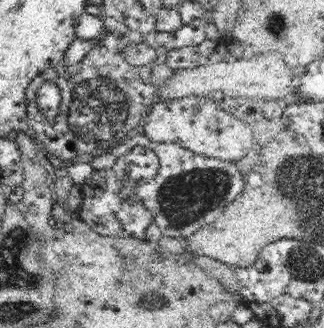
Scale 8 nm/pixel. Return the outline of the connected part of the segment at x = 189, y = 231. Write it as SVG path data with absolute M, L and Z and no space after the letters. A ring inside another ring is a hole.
M144 132L108 149L107 153L94 155L89 164L93 170L108 169L116 155L124 154L129 148L142 145L152 149L159 158L159 169L150 179L135 178L130 171L123 171L123 179L117 180L116 198L128 205L140 205L150 213L152 221L164 236L188 238L200 229L211 225L226 206L231 205L244 190L242 172L234 162L208 158L192 152L176 143L159 143L150 140Z

